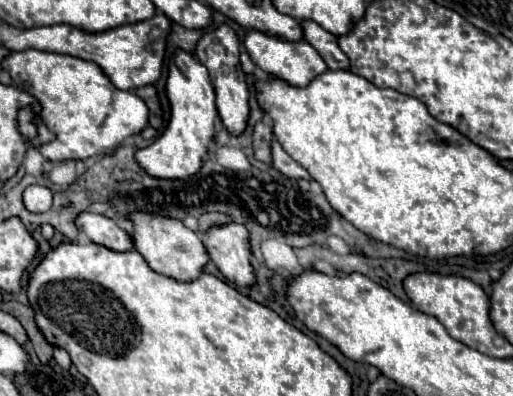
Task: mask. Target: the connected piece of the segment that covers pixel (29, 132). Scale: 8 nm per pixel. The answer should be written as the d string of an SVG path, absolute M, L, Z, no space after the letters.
M21 108L19 116L19 132L25 136L25 138L35 138L37 136L37 126L35 126L35 112L31 108Z

